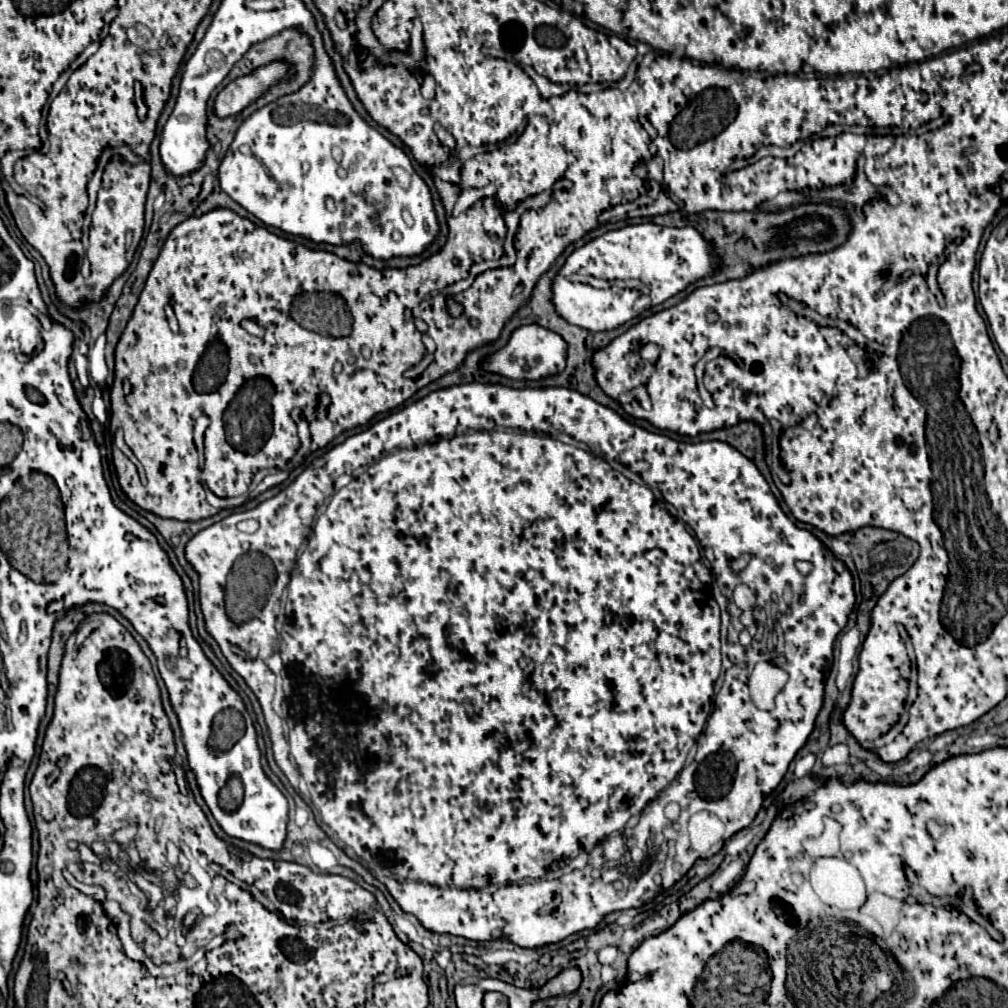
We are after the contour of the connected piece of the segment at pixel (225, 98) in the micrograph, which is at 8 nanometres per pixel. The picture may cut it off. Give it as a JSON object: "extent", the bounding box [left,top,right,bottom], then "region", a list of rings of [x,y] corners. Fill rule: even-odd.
{"extent":[214,62,290,118],"region":[[[272,62],[254,70],[248,76],[230,82],[214,100],[214,112],[218,118],[228,118],[240,114],[250,102],[260,98],[268,88],[280,82],[290,72],[286,62]]]}

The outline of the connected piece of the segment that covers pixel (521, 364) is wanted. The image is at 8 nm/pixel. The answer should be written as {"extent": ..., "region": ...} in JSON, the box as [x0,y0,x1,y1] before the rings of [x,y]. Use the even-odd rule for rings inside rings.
{"extent":[480,323,566,380],"region":[[[538,323],[520,326],[512,332],[506,346],[496,352],[490,352],[480,364],[480,370],[500,374],[512,380],[540,380],[546,376],[560,374],[566,368],[566,342],[560,334],[546,330]]]}

